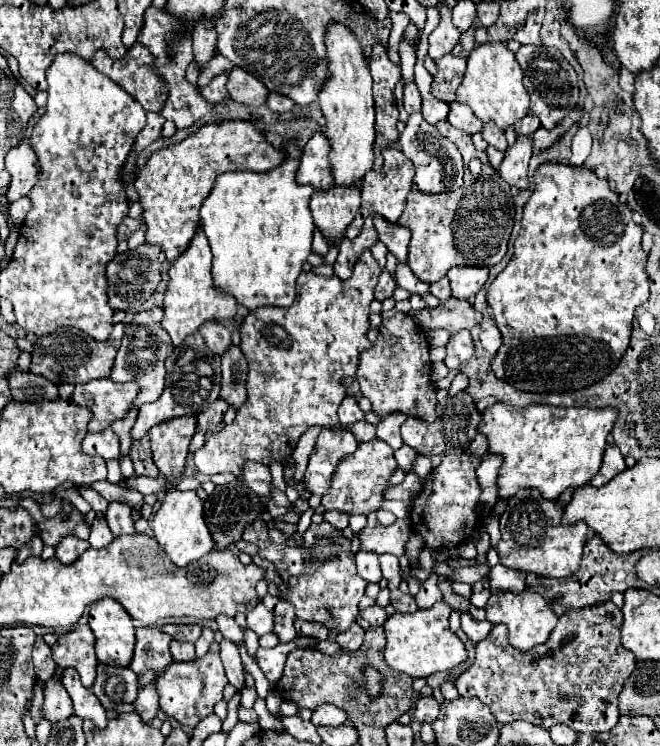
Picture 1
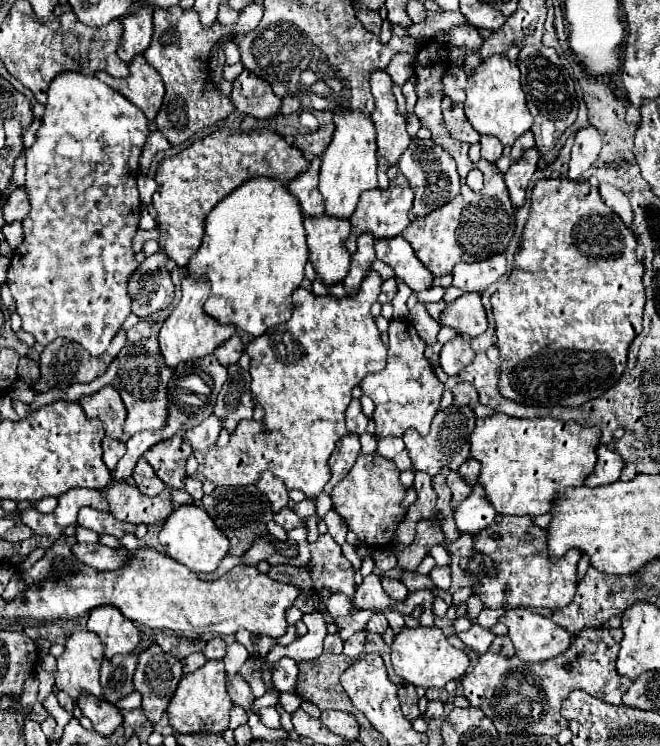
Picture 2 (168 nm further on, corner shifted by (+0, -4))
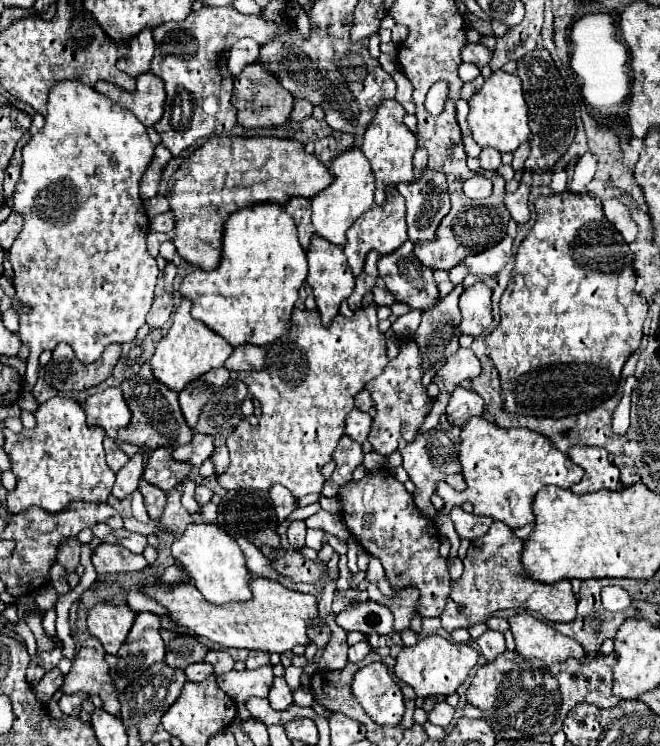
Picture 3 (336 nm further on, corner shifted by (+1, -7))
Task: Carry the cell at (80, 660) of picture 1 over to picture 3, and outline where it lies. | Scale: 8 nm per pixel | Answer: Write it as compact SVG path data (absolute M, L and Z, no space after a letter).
M96 637L84 641L78 649L76 659L72 661L72 671L64 677L62 691L64 693L90 693L98 695L104 701L104 711L118 715L118 691L110 677L110 667L104 661L104 647Z

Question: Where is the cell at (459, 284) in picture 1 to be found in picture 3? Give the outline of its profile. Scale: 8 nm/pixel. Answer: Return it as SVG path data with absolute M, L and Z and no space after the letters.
M506 235L504 239L498 241L498 245L466 257L466 265L470 267L470 273L480 273L480 275L496 275L502 271L502 267L508 263L512 255L512 237Z

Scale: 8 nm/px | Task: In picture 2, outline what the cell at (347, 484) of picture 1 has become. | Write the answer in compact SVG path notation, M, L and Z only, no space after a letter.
M361 454L349 474L333 488L331 500L333 510L347 522L349 530L353 530L359 542L385 548L397 540L397 524L403 518L405 510L399 508L405 498L405 488L399 482L399 470L393 460L383 458L381 454Z

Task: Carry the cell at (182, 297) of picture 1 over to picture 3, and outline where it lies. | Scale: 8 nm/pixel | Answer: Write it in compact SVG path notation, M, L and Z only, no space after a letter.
M182 299L178 309L174 311L174 321L168 335L158 343L156 353L150 359L150 367L152 367L154 377L160 383L180 393L190 381L202 377L210 369L222 367L230 355L232 355L232 349L230 345L226 345L226 341L222 341L222 337L218 337L216 333L210 333L210 329L206 329L206 325L202 325L200 321L192 321L190 301Z

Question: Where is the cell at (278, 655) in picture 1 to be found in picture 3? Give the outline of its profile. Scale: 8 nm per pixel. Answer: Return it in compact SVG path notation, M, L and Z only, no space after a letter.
M300 687L298 691L294 691L294 703L298 707L312 707L314 703L314 693L310 687Z

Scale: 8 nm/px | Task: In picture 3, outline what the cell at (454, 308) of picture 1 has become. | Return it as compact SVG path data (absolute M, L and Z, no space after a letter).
M474 283L468 287L460 297L460 309L462 309L462 333L466 335L480 335L484 329L488 329L494 321L492 317L492 289L484 283Z

